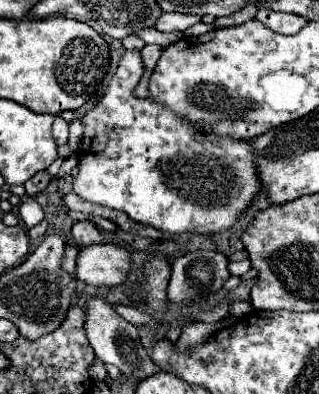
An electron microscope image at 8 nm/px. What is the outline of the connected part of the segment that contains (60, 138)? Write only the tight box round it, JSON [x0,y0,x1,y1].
[53,115,69,145]

